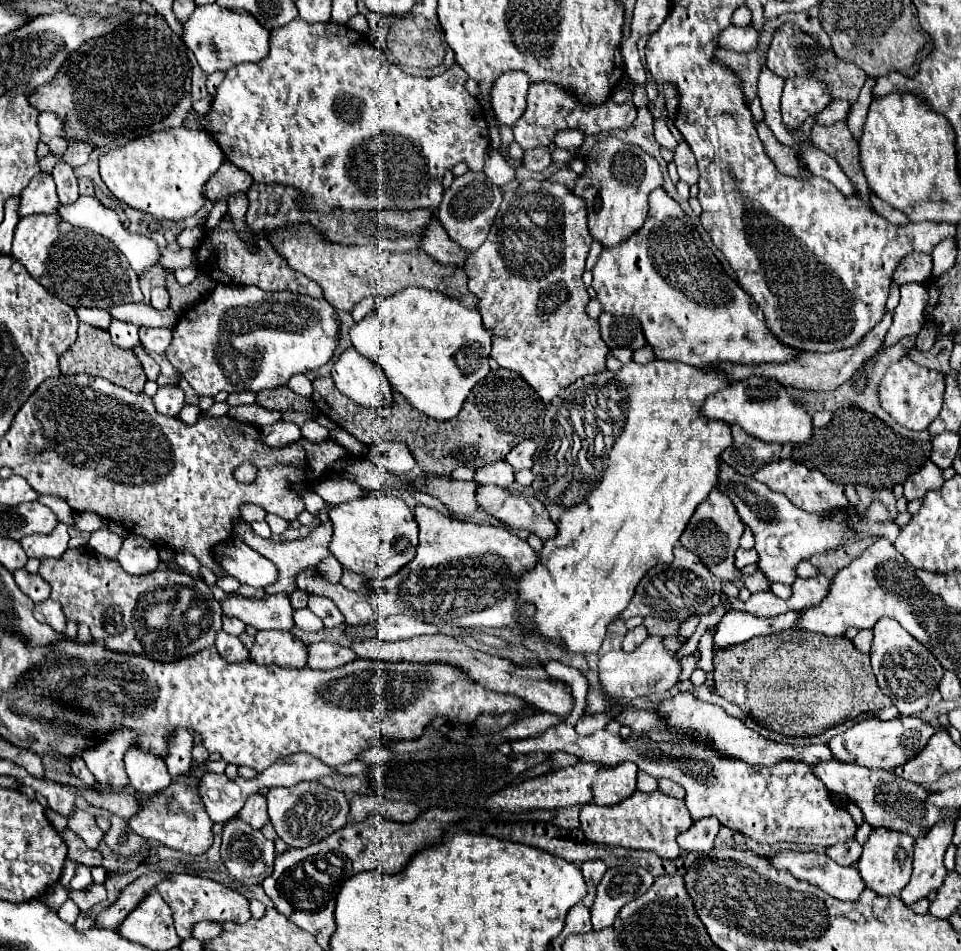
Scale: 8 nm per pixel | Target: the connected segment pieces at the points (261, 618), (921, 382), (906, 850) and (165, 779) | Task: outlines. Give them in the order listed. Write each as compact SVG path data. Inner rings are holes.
M285 592L265 596L261 600L231 594L219 604L225 616L237 616L257 630L291 630L295 626L289 594Z
M903 356L899 362L891 364L885 376L881 378L879 404L897 424L919 432L927 430L927 426L939 416L939 410L943 406L943 392L945 392L945 378L941 372L913 364L913 360L907 360L907 356Z
M877 828L871 832L867 844L863 846L863 854L857 862L857 870L865 880L865 886L881 896L899 896L899 892L907 886L911 878L911 862L913 862L913 844L915 840L909 834L889 832L887 828Z
M131 746L125 754L125 768L131 780L131 786L139 794L159 794L171 784L171 776L165 768L165 762L159 756L147 754L137 746Z

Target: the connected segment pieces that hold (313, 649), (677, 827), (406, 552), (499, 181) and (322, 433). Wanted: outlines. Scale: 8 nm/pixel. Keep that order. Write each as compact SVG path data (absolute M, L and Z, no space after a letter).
M315 642L309 646L309 668L317 670L327 670L327 668L337 668L341 664L347 664L355 660L357 654L351 652L351 648L333 644L333 642Z
M637 790L631 798L617 806L581 806L581 830L587 840L597 844L623 846L631 850L649 850L665 860L675 860L679 856L681 850L675 838L677 834L689 830L691 824L693 820L685 808L685 802L663 794L661 790L655 790L651 794Z
M389 494L363 496L335 506L329 512L329 518L333 520L333 538L329 542L329 550L345 570L363 574L369 580L383 580L393 576L415 558L417 522L401 498Z
M489 150L487 158L485 158L485 168L483 172L487 174L487 178L497 184L497 186L505 186L511 180L515 180L513 168L503 160L503 156L497 150Z
M307 420L303 426L301 426L301 436L309 442L325 442L329 438L329 430L319 426L315 420Z

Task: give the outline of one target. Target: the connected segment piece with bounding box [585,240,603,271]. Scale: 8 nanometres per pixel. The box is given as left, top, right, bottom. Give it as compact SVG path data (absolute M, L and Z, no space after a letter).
M594 240L591 244L591 248L590 248L589 254L587 256L586 264L585 264L585 269L587 271L592 270L594 265L598 261L598 258L602 250L603 250L603 247L601 246L601 244L599 244L597 241Z

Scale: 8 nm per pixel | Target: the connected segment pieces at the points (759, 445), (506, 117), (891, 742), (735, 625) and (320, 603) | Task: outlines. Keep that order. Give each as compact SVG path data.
M731 426L731 436L733 436L733 446L723 450L721 460L733 466L735 470L753 476L765 464L779 460L781 444L765 444L763 440L745 434L745 430L737 426Z
M505 72L493 82L491 102L501 122L513 126L517 118L521 118L527 108L525 98L529 86L529 76L525 76L523 72Z
M897 716L889 722L879 722L879 720L861 720L853 728L845 730L843 734L835 736L829 742L829 748L833 750L835 760L839 762L857 762L865 768L881 768L881 770L895 770L897 766L905 764L907 760L915 758L927 744L927 740L935 734L937 730L923 722L919 716Z
M727 612L717 624L717 634L713 644L717 648L727 648L751 640L753 636L767 636L771 632L781 632L793 628L799 622L799 612L785 612L773 618L757 618L747 612Z
M309 596L309 610L317 614L325 626L339 626L343 624L343 614L337 610L333 600L325 596Z

